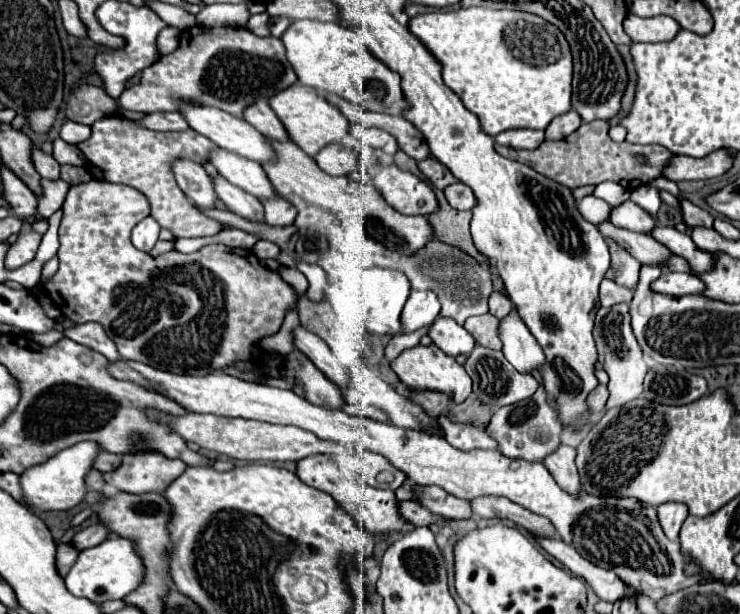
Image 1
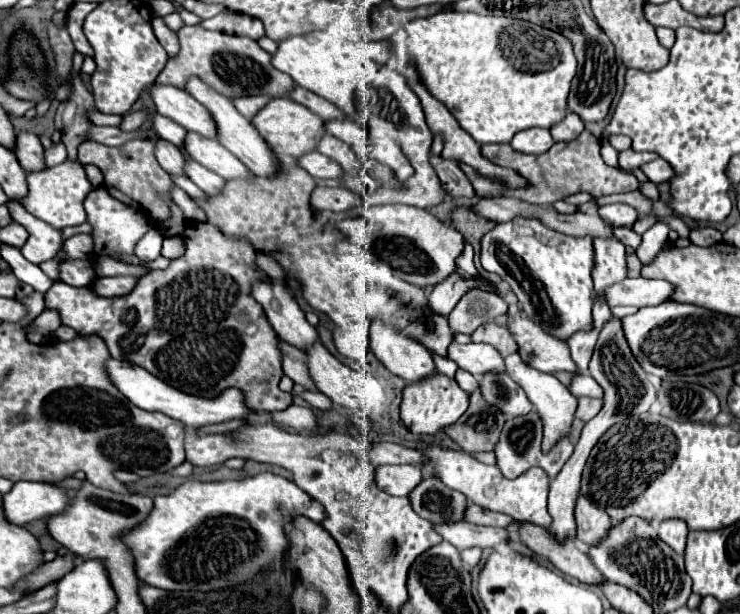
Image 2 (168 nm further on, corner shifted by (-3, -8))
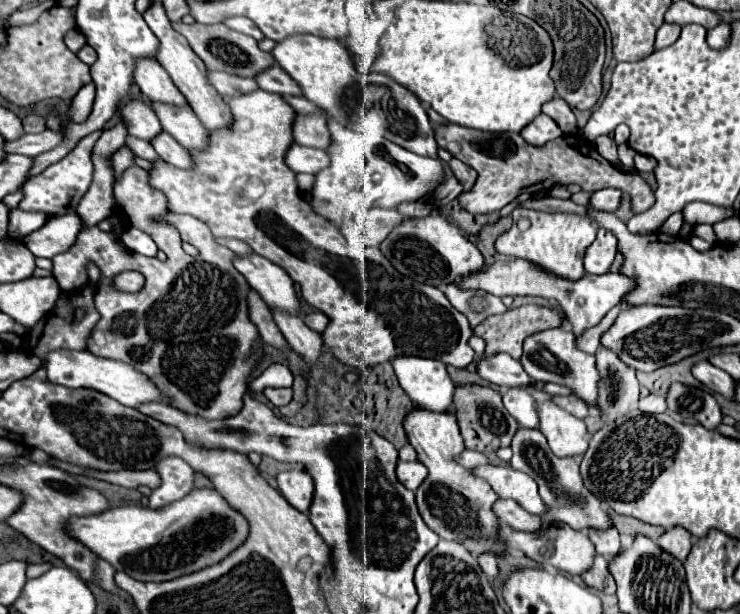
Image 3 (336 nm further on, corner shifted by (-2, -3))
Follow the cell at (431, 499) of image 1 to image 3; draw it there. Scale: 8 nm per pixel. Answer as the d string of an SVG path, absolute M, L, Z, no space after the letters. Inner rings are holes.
M496 500L496 504L492 506L492 512L496 514L496 518L514 528L514 530L524 530L524 532L534 532L536 528L540 528L540 516L532 516L528 512L524 512L524 508L520 508L514 500Z

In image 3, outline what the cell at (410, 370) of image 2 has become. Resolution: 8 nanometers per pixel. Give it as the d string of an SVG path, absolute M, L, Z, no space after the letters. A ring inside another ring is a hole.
M394 356L390 360L400 386L410 400L426 410L448 410L454 396L454 382L440 360L420 356Z

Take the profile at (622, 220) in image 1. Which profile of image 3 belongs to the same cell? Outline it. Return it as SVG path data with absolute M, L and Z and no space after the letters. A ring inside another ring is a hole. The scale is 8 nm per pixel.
M604 188L604 190L592 194L590 206L600 210L600 212L616 212L618 206L620 206L620 200L622 200L622 192L620 190Z

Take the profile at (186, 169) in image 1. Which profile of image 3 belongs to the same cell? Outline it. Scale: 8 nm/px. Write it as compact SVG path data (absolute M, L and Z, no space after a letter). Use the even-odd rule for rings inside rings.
M128 100L124 104L122 120L128 126L128 134L142 140L154 140L162 132L162 126L154 110L138 100Z

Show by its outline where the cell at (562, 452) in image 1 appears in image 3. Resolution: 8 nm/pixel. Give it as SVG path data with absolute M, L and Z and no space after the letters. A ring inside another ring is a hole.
M614 524L606 530L588 528L588 538L596 546L596 554L602 554L608 560L612 556L616 556L616 552L620 552L620 536L618 536L618 530Z

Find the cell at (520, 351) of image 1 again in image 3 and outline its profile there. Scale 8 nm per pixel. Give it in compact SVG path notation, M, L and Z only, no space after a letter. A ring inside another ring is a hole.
M548 396L544 402L536 402L540 416L540 432L548 438L548 446L556 456L582 456L588 448L586 426L580 418L564 412Z

